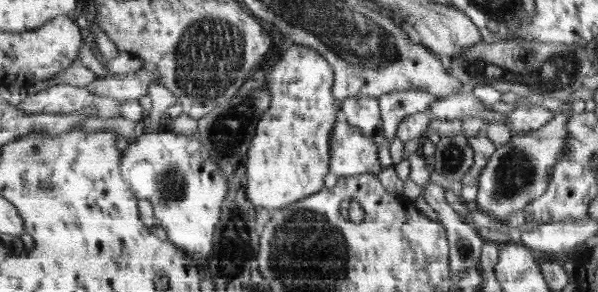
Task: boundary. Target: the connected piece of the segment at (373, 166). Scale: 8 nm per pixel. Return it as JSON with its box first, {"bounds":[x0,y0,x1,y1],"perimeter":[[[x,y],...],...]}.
{"bounds":[331,119,383,178],"perimeter":[[[340,119],[332,136],[331,173],[339,178],[346,178],[377,174],[383,169],[379,161],[379,145],[357,127]]]}

